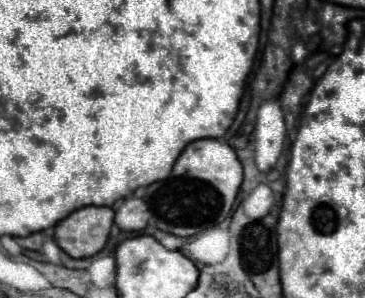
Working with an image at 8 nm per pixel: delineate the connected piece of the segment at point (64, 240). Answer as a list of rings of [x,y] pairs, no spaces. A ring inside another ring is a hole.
[[[83,206],[55,226],[55,242],[73,258],[87,258],[103,250],[113,226],[115,210]]]

